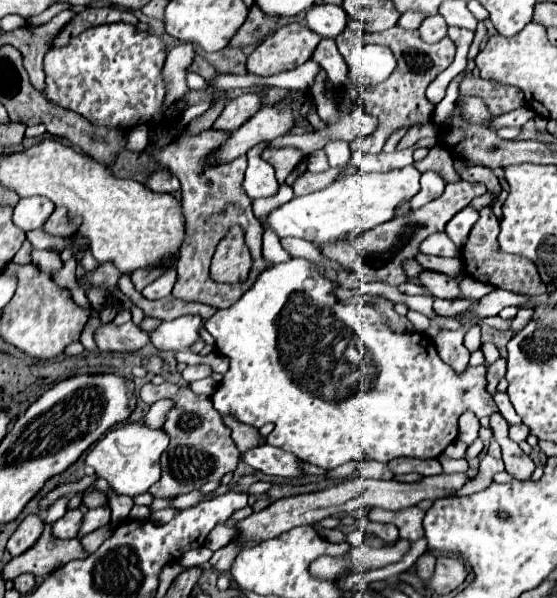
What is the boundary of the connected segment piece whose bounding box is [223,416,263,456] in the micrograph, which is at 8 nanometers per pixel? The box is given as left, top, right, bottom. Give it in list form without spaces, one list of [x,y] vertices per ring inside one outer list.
[[[223,416],[223,420],[225,420],[225,424],[233,430],[233,442],[235,442],[235,446],[239,448],[241,456],[243,456],[247,450],[257,448],[257,446],[263,444],[263,436],[259,434],[257,428],[251,428],[251,426],[247,426],[247,424],[239,424],[237,420],[231,420],[229,416]]]

